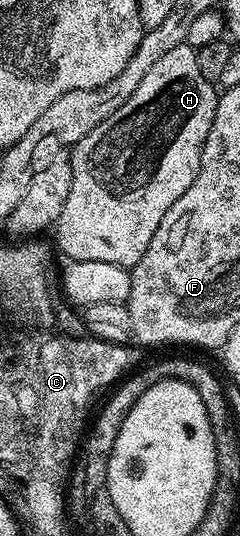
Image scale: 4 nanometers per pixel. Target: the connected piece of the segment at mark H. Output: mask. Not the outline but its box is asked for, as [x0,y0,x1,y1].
[54,42,217,270]

